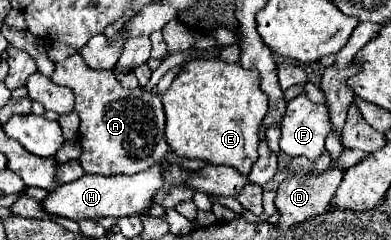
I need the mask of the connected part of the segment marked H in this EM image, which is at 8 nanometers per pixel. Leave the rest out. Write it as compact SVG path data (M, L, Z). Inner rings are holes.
M159 164L157 168L149 168L131 176L101 176L101 174L85 174L79 180L59 184L55 190L47 194L41 202L43 210L51 216L61 216L69 220L83 220L83 218L103 218L103 216L139 216L153 204L153 194L163 186L163 172L169 164Z

